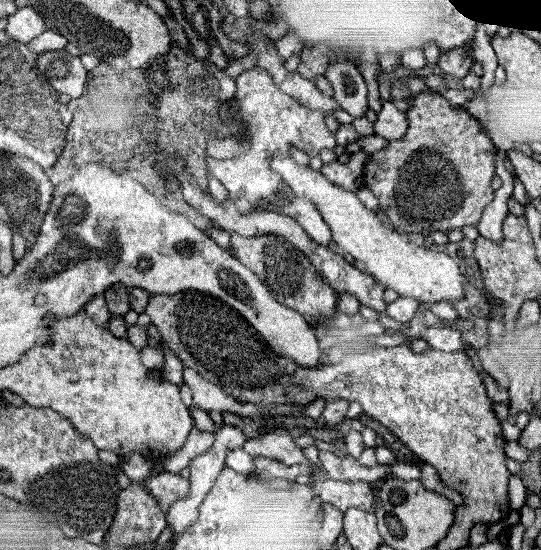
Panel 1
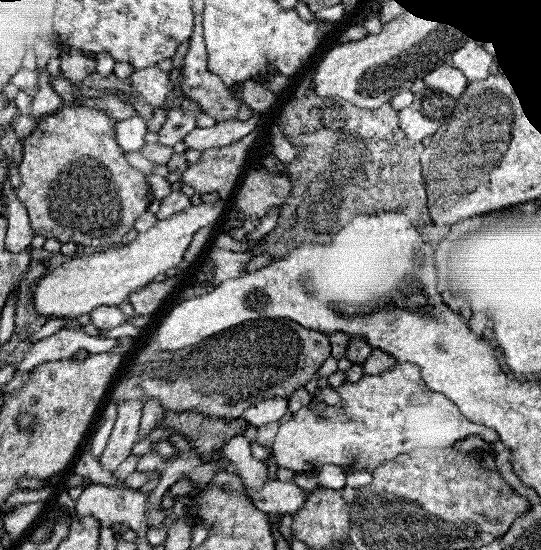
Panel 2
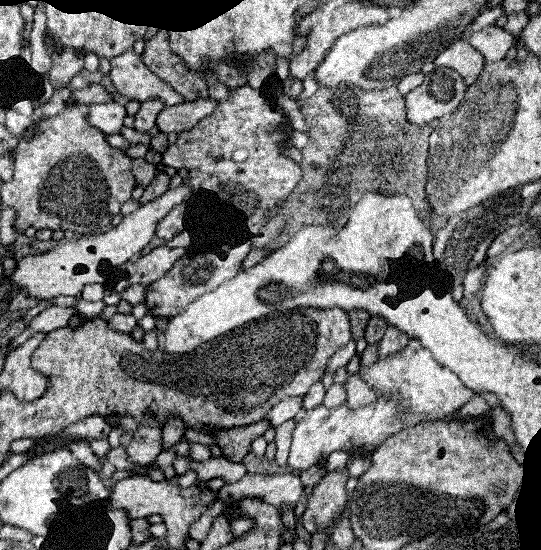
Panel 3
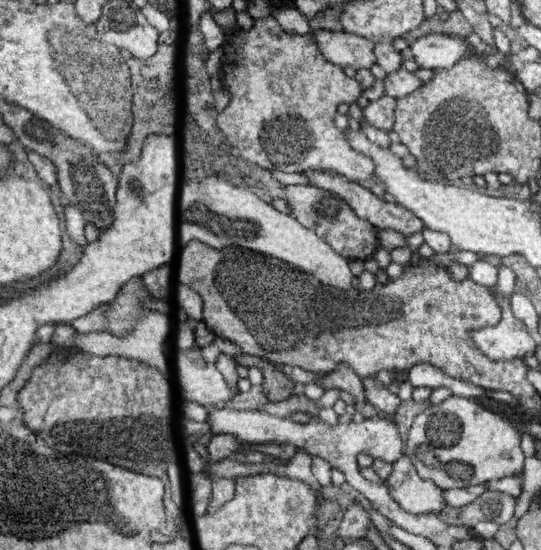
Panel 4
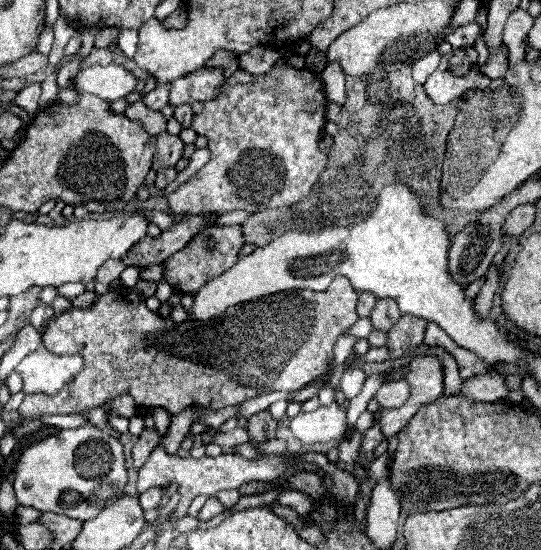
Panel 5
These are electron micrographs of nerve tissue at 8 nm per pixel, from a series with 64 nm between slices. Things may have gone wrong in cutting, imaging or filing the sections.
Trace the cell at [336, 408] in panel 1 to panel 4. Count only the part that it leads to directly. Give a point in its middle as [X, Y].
[380, 397]

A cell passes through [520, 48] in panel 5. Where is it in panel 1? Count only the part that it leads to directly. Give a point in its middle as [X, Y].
[25, 24]

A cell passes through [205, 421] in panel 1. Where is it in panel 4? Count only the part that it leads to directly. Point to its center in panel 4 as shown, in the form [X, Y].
[226, 368]

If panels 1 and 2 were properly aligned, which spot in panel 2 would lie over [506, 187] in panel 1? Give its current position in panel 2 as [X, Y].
[9, 181]

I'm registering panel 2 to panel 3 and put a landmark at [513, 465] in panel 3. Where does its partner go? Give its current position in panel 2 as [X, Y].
[510, 497]

